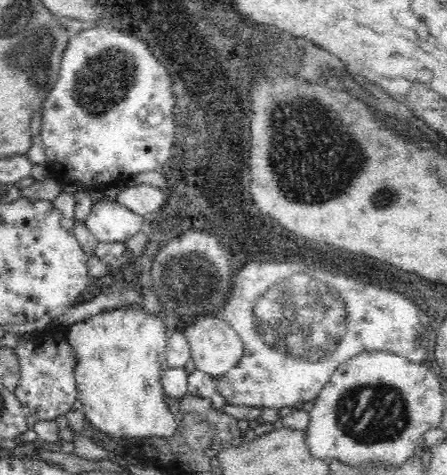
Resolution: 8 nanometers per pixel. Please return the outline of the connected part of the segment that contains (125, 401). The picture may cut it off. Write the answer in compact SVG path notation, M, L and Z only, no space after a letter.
M120 308L92 316L84 322L66 329L69 344L76 352L77 398L84 405L86 424L113 438L170 438L176 434L177 423L165 401L161 383L163 369L167 366L167 341L172 319L163 312L154 316L139 308Z

